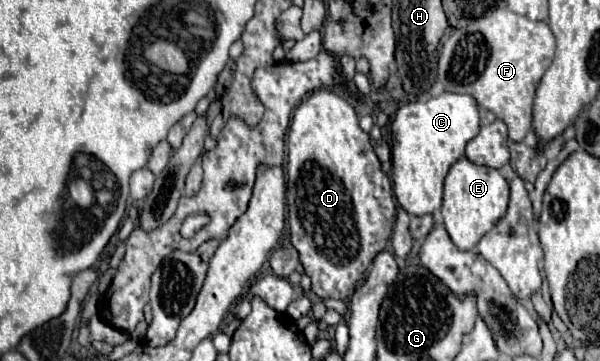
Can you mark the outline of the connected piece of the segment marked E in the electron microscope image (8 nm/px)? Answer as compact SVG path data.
M460 157L448 171L444 181L444 203L442 217L444 227L452 239L452 243L460 251L470 251L478 245L480 237L488 233L506 213L508 207L508 183L500 175L498 169L482 167L466 157Z

